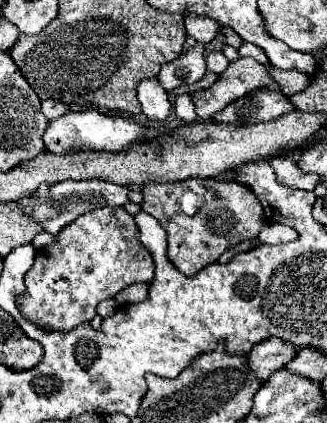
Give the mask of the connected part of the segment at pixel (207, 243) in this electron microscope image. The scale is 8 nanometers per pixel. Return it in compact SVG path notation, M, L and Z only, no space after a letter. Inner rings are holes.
M185 179L173 183L147 183L141 191L141 209L153 215L167 231L169 259L183 275L195 275L215 263L233 245L255 239L263 227L263 207L247 187L235 181Z

